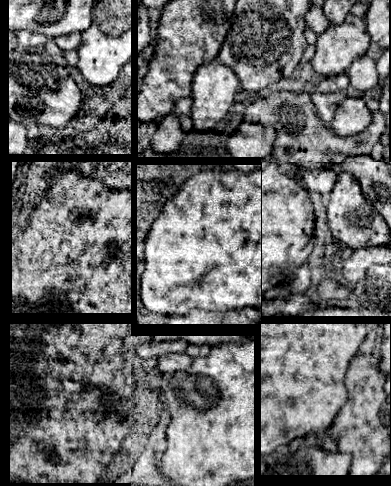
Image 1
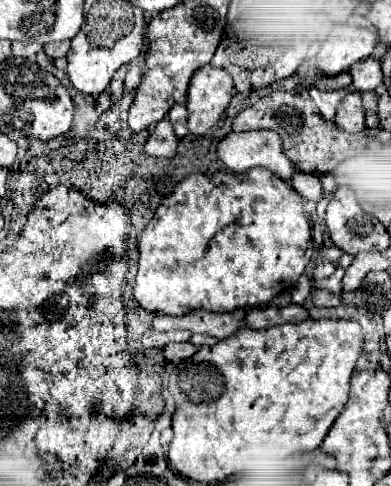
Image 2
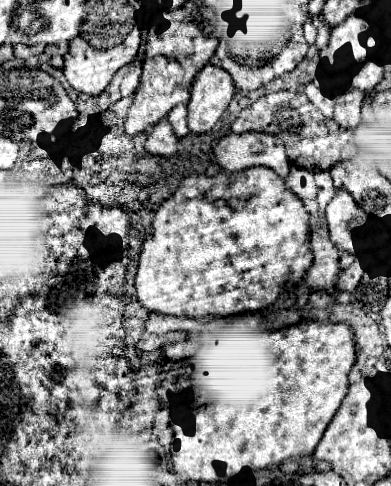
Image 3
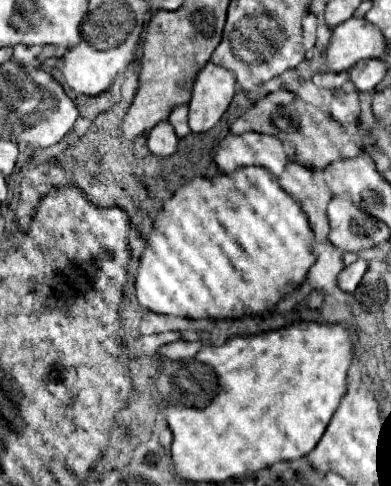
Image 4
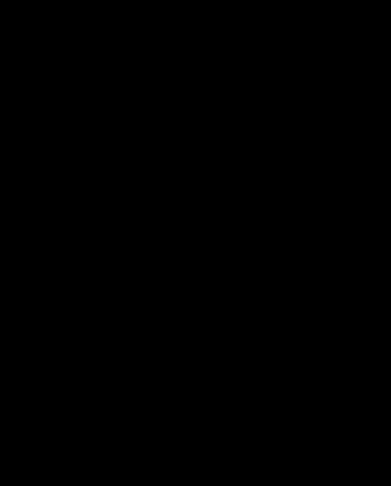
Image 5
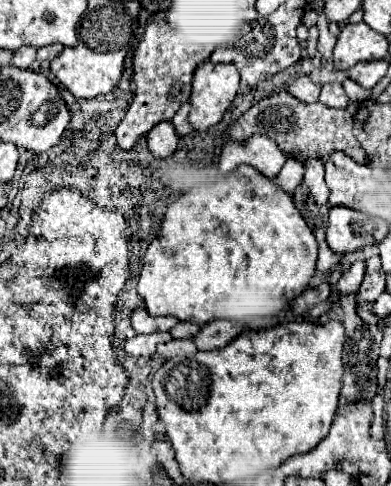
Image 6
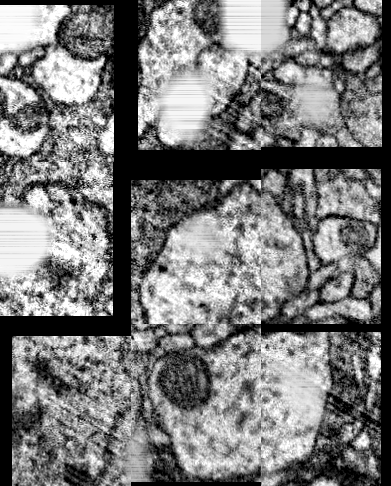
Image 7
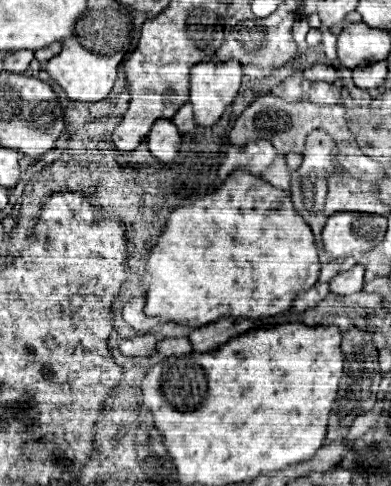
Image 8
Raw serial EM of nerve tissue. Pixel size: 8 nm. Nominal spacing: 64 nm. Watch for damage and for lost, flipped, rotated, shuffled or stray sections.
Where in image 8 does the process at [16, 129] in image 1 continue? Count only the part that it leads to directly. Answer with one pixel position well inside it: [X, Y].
[5, 164]

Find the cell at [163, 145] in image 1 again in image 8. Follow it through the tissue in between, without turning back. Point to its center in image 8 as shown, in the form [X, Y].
[164, 141]

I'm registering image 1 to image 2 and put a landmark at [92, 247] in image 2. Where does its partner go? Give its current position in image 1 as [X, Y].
[104, 235]

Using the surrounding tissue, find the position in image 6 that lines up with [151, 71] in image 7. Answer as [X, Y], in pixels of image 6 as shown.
[143, 83]

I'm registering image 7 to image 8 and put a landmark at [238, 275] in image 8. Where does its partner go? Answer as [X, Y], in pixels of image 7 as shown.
[238, 293]

